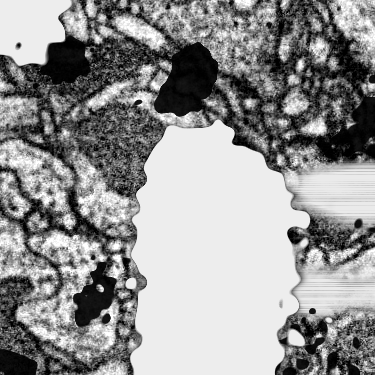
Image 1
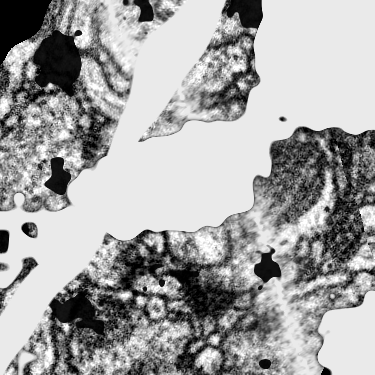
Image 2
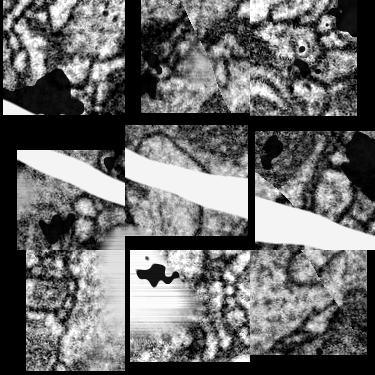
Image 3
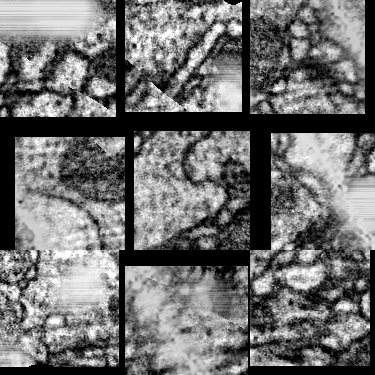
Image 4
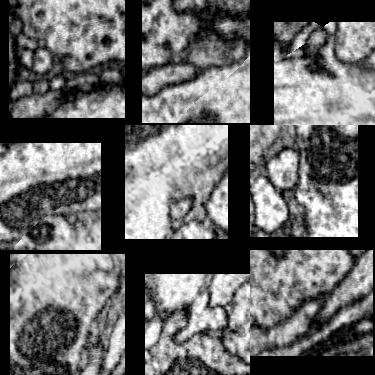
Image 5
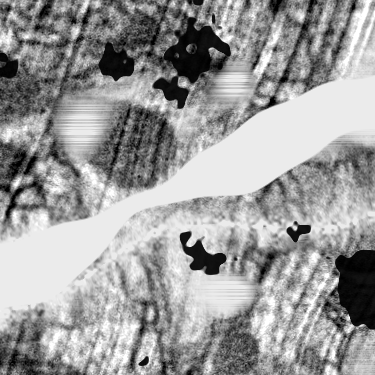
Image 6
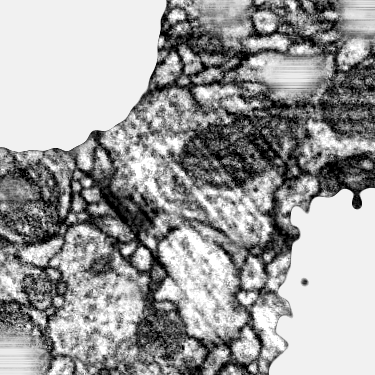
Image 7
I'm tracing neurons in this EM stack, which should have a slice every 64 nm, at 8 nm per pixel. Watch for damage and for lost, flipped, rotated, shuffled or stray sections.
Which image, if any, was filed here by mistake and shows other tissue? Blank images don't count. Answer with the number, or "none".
5

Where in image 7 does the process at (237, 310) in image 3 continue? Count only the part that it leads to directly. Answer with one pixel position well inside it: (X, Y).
(245, 348)

